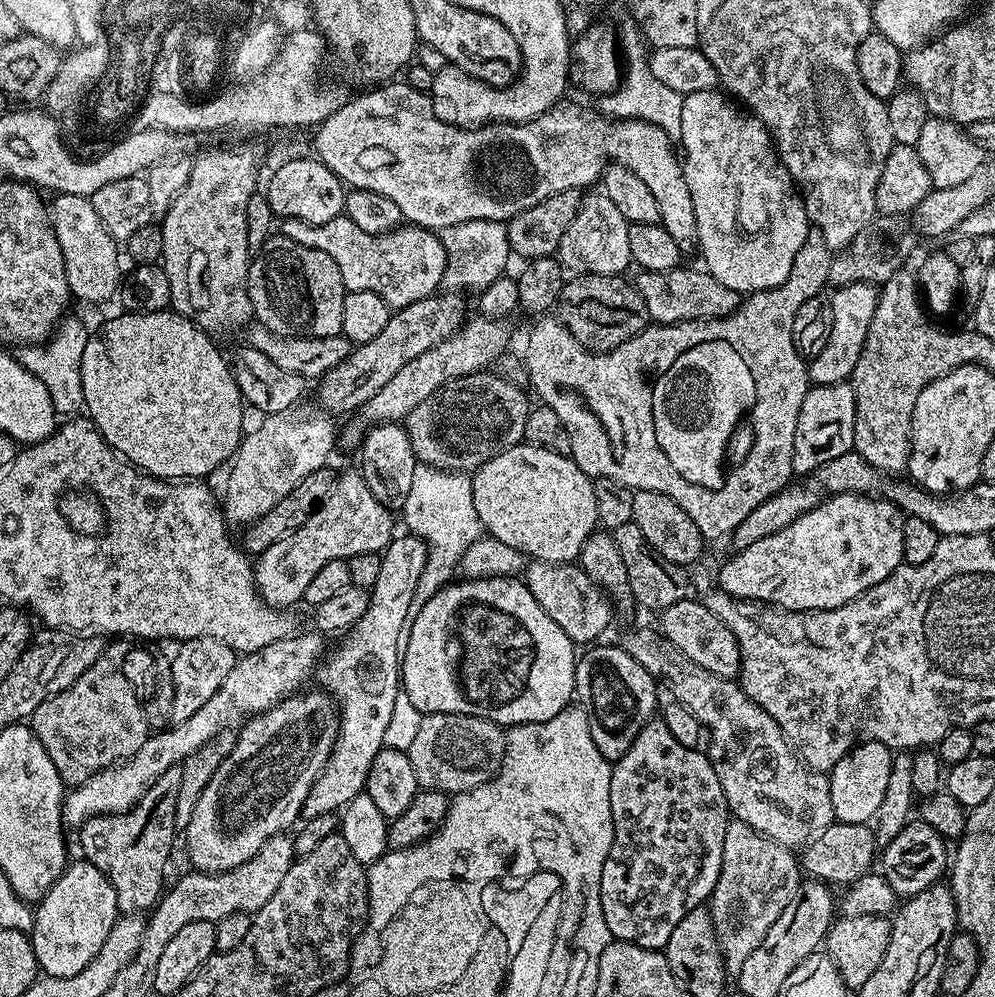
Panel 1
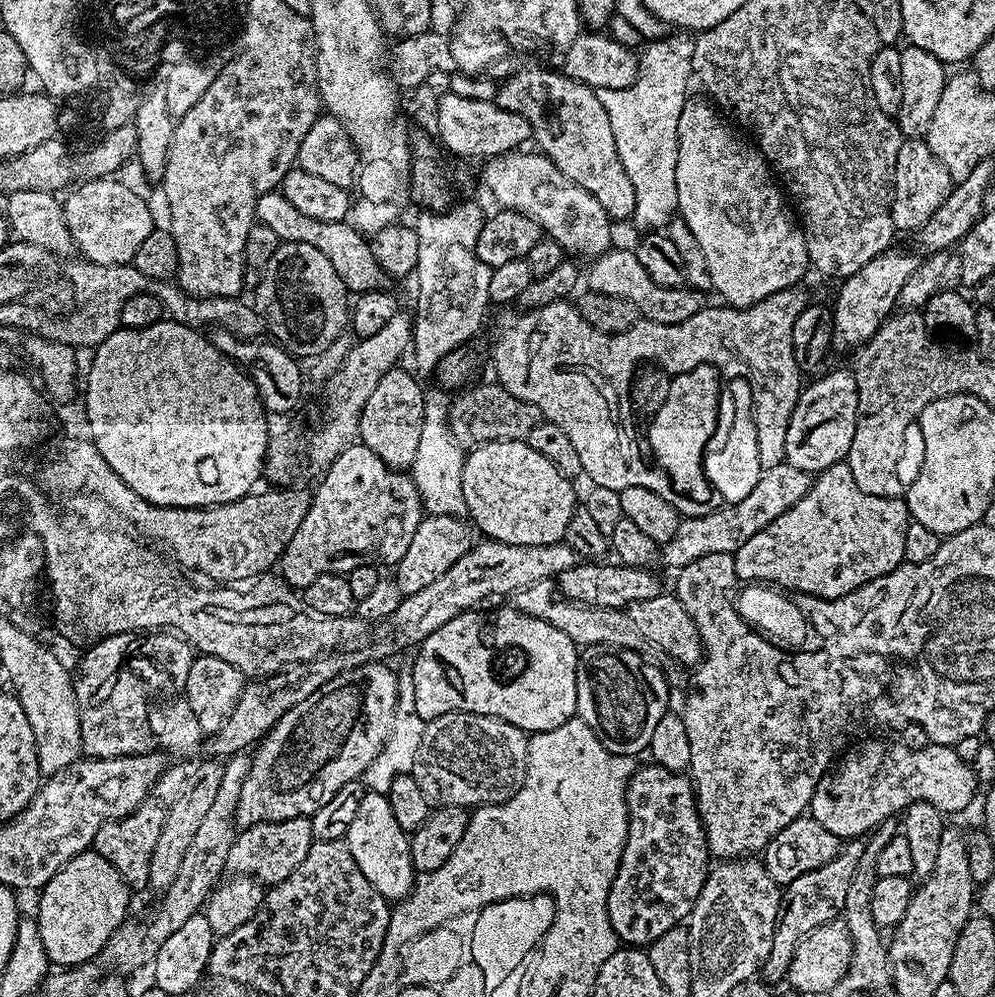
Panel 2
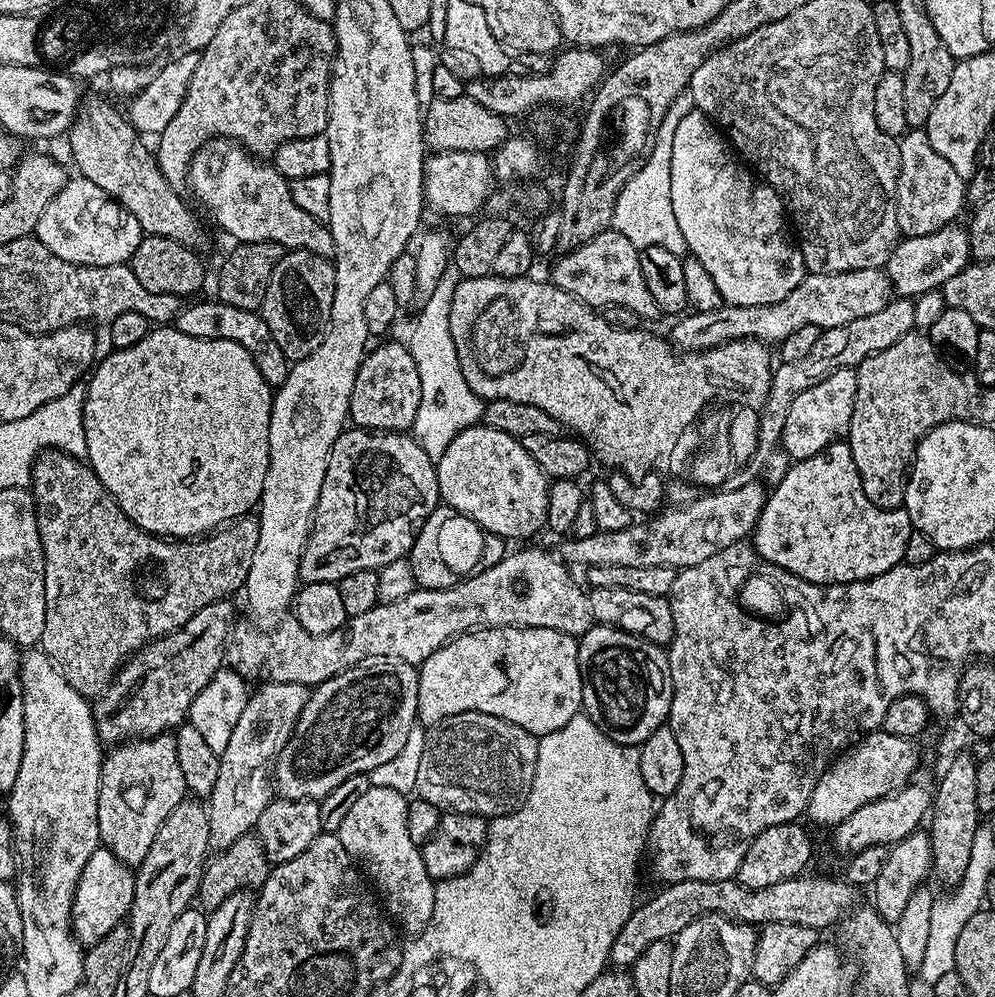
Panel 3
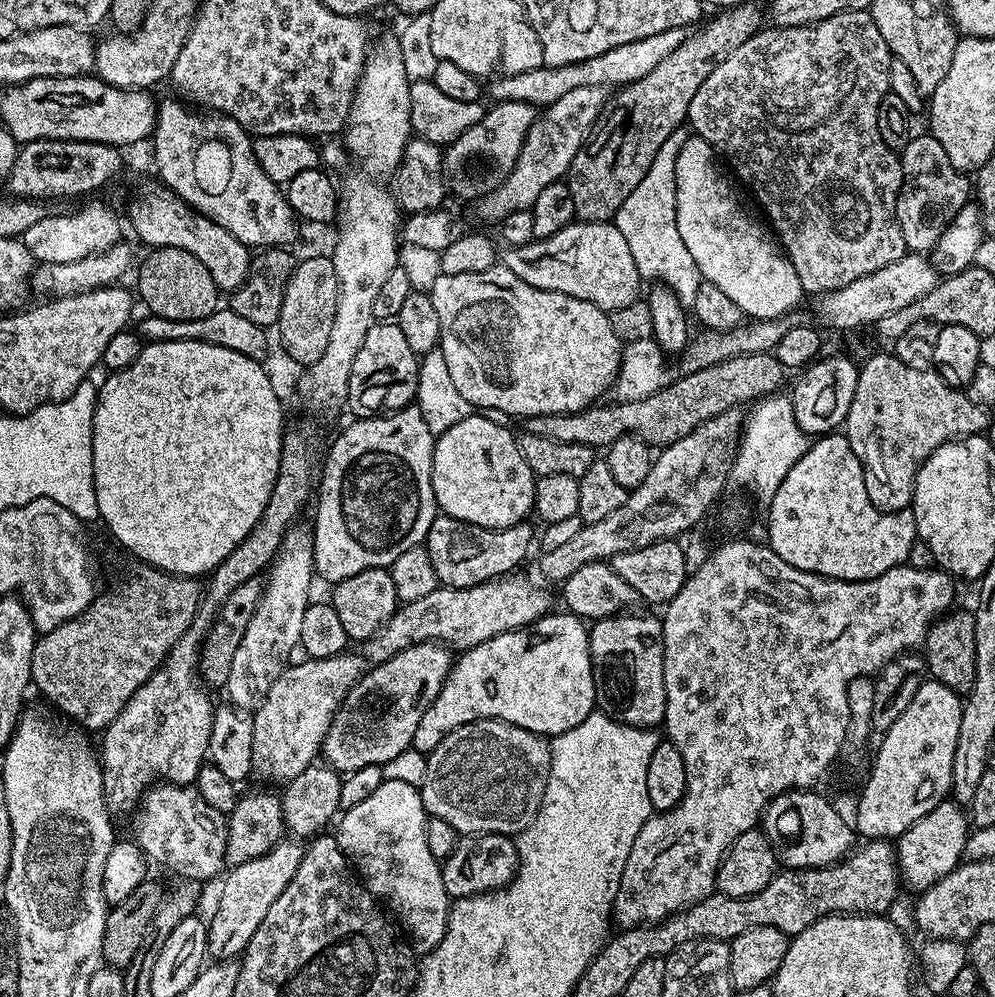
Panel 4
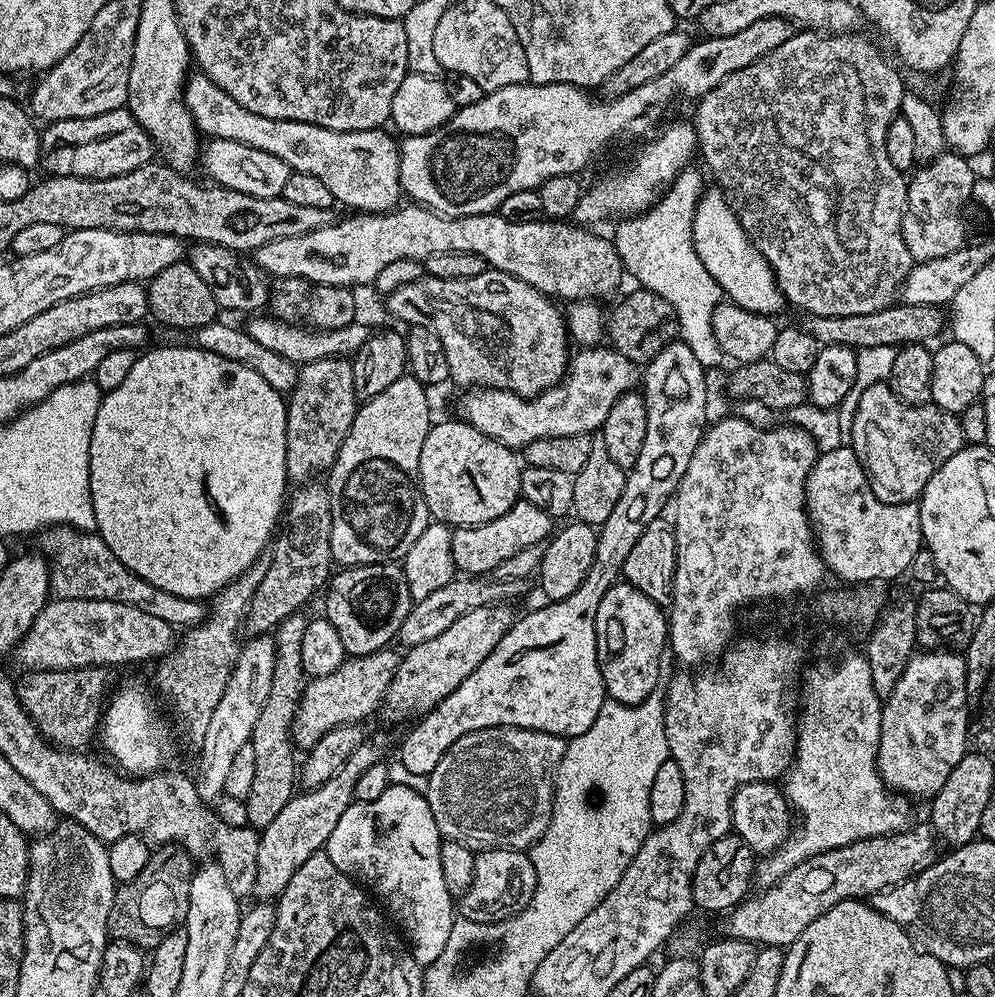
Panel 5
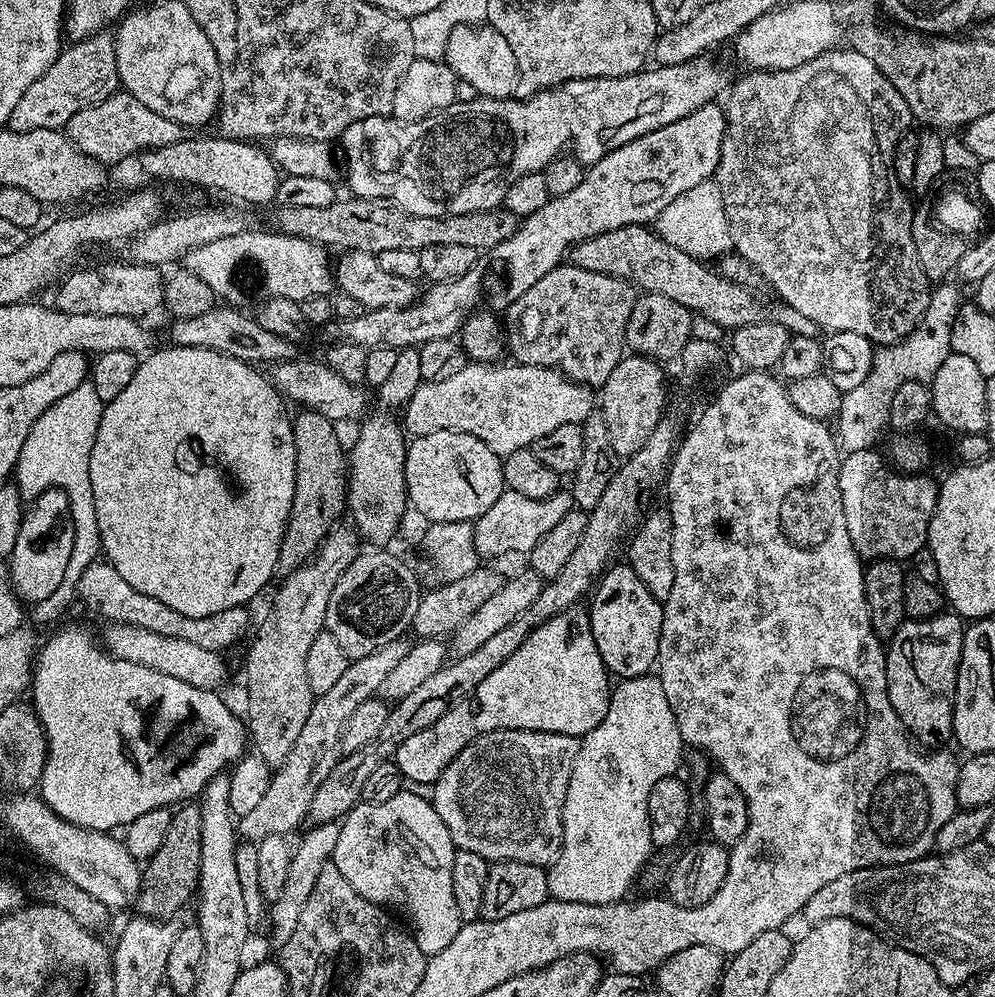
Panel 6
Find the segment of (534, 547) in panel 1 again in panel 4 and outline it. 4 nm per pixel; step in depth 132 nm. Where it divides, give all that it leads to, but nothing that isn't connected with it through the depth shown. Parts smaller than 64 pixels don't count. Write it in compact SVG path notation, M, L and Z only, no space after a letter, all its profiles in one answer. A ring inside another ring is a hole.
M474 414L458 422L458 426L450 426L450 430L436 436L432 455L432 485L437 509L443 515L453 516L455 520L467 524L499 529L523 524L533 515L536 477L533 476L530 466L526 466L522 450L518 450L514 432L502 425L503 423L495 420L487 420L483 414Z

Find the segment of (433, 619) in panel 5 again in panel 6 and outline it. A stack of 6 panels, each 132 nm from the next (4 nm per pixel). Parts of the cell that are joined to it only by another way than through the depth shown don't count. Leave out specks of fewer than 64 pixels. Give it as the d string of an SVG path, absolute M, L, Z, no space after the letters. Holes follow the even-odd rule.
M403 639L391 640L386 642L386 646L378 646L374 654L366 654L366 658L351 661L346 674L338 678L338 683L326 690L326 694L313 699L310 715L306 717L306 723L298 733L294 746L290 746L290 754L286 754L283 762L273 771L272 781L262 797L262 802L254 806L249 816L239 817L238 832L245 841L258 842L270 834L289 834L304 816L306 818L309 815L314 794L318 794L318 786L326 782L341 755L340 735L350 714L354 714L354 710L358 710L362 702L373 699L377 690L383 687L386 674L390 674L390 670L394 670L394 666L402 662L409 650L409 645L404 643Z

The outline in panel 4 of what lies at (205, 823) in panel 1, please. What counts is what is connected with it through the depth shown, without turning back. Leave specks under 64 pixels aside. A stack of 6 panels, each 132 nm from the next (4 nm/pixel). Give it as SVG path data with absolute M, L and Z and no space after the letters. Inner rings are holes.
M429 642L411 644L384 664L369 667L346 694L326 734L322 756L327 767L347 774L362 766L386 764L411 749L418 721L428 704L438 698L453 663L453 653L445 645Z

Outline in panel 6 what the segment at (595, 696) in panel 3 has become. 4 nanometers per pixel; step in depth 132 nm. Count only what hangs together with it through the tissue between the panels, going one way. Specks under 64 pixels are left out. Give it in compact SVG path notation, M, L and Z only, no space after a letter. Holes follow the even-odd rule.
M627 563L615 564L601 575L591 593L590 623L604 667L613 677L633 680L649 675L657 667L664 606L650 594L650 590L646 590L646 586L642 586L638 574L634 574Z

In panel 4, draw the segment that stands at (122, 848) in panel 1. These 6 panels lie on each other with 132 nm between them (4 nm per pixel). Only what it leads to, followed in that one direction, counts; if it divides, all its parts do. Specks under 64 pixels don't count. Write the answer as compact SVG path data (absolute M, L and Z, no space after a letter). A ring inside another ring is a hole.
M302 424L298 428L289 427L285 431L278 478L274 482L270 502L266 502L266 510L262 510L262 518L254 522L254 530L250 530L250 534L242 538L242 542L238 542L238 546L234 546L234 550L230 550L230 554L226 554L224 561L207 577L195 618L190 622L186 634L182 634L178 643L168 651L160 669L145 684L138 686L130 702L126 702L122 714L118 714L118 718L114 718L114 722L110 722L108 727L103 729L104 741L100 744L100 752L98 748L98 760L104 773L104 800L108 804L109 813L124 812L127 808L135 809L144 793L165 778L169 784L195 785L196 775L206 764L214 711L214 703L212 704L211 698L208 697L209 689L200 674L200 649L212 628L212 621L220 615L220 607L226 602L226 598L230 598L230 594L234 594L234 590L238 590L242 582L250 582L250 578L260 576L271 565L276 551L282 544L282 538L288 533L288 529L299 521L296 519L299 518L300 511L307 506L308 499L309 504L313 499L318 488L318 477L322 472L322 448L320 452L319 438L315 428L308 424Z

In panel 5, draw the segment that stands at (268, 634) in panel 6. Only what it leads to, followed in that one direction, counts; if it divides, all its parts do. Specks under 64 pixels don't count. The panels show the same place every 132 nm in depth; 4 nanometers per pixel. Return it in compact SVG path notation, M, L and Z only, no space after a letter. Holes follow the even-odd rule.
M303 615L288 616L275 629L276 661L274 662L274 678L270 682L270 694L266 694L266 702L262 706L262 714L258 714L258 722L254 722L251 744L254 746L254 782L250 785L250 794L246 801L248 823L257 830L263 830L278 818L282 806L290 802L298 788L298 756L292 742L292 723L300 705L300 695L304 692L306 677L302 670L302 637L306 634L308 620Z

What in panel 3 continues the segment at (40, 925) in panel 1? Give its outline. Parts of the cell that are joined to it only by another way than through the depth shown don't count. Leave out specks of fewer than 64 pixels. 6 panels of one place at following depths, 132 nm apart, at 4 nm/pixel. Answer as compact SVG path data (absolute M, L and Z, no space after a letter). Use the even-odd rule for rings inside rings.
M98 847L90 854L90 862L78 878L78 886L72 903L72 933L81 945L87 946L106 938L114 926L125 923L128 911L134 902L135 871L122 863L106 847Z

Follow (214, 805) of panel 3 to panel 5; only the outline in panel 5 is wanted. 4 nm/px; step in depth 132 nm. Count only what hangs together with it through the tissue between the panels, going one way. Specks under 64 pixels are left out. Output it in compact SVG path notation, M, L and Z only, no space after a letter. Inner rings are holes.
M387 647L374 654L353 656L345 659L334 674L326 674L326 678L317 680L309 679L300 695L300 705L292 723L293 745L300 750L313 748L322 734L330 734L330 730L343 724L360 724L379 704L381 707L400 666L400 656L392 651L391 647Z

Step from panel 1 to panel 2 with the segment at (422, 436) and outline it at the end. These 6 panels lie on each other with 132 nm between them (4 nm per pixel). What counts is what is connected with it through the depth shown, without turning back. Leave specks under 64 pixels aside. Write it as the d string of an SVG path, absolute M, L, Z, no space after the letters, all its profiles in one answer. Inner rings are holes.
M498 382L491 383L473 383L451 397L448 405L448 429L465 449L471 450L478 444L495 440L527 441L530 430L542 423L538 406L530 406L530 402L514 398L514 394L510 394Z

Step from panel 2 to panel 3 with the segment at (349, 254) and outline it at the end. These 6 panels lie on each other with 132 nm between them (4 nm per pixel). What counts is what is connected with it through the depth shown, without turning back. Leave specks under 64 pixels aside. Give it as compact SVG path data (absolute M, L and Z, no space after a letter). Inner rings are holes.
M211 140L203 144L192 159L188 167L187 183L192 184L198 199L204 203L204 208L220 223L224 232L233 236L233 241L245 244L246 242L278 242L285 248L304 248L310 254L331 257L335 253L334 238L330 234L325 221L306 214L306 210L298 207L292 197L292 185L285 180L271 163L261 162L251 152L234 140Z

